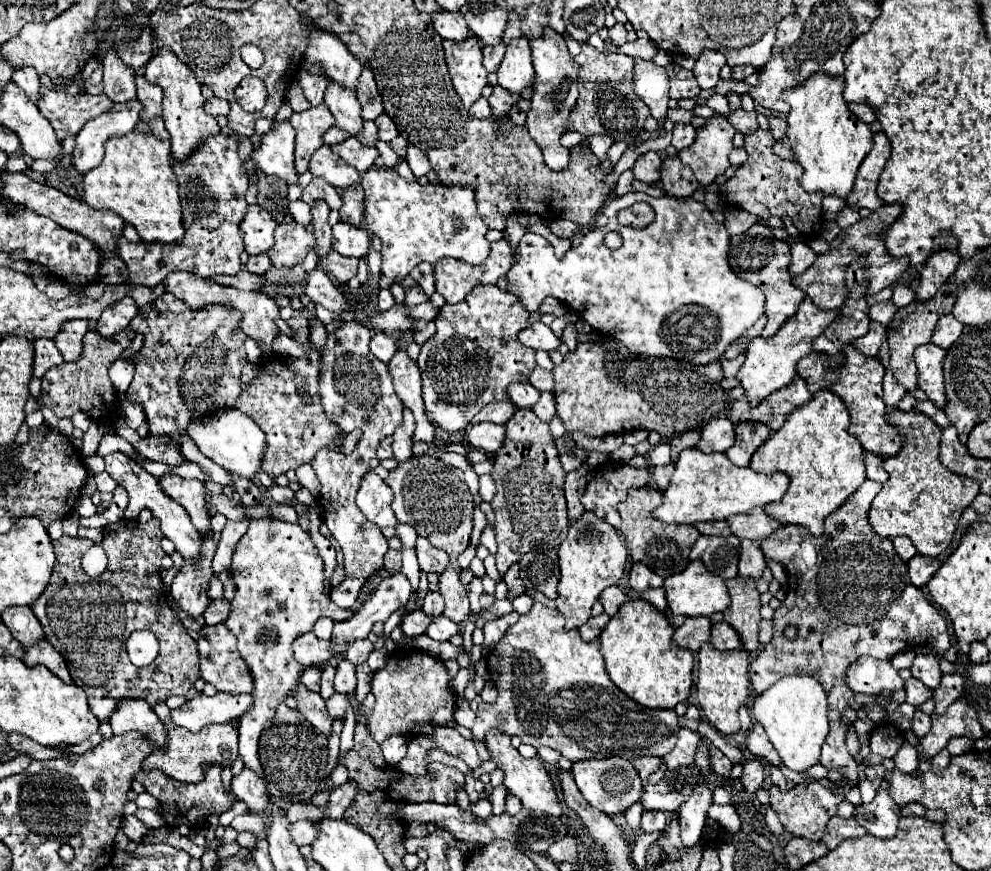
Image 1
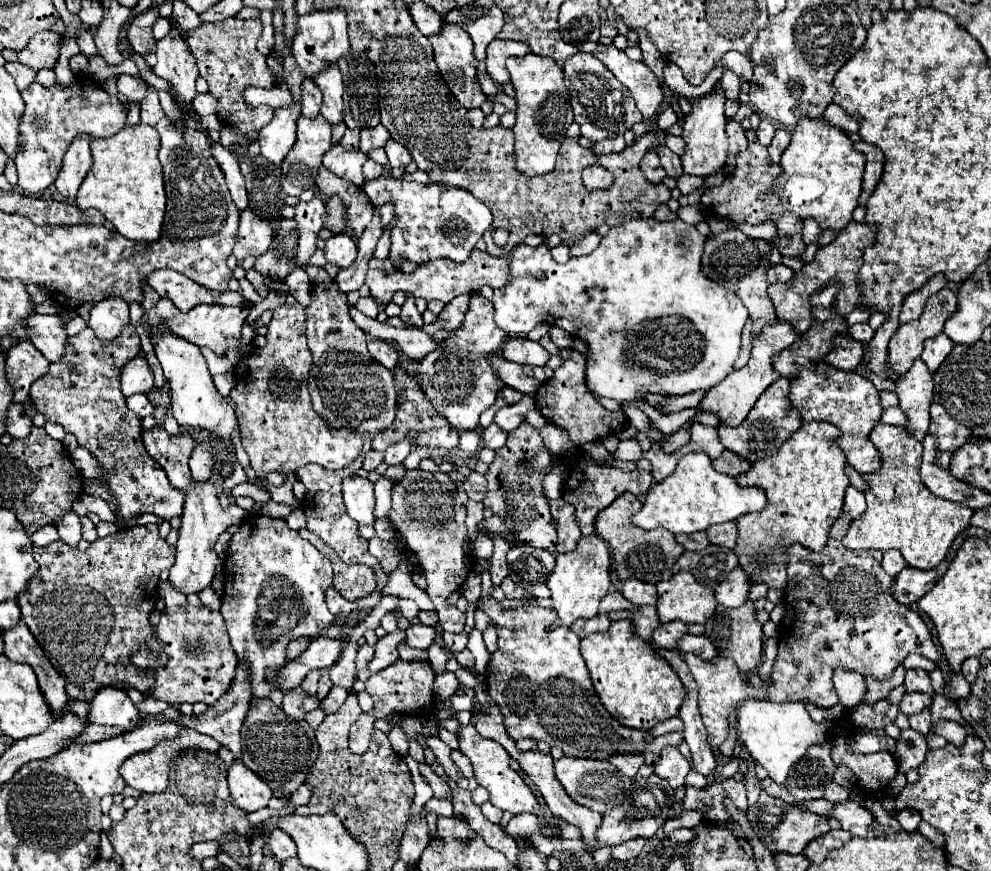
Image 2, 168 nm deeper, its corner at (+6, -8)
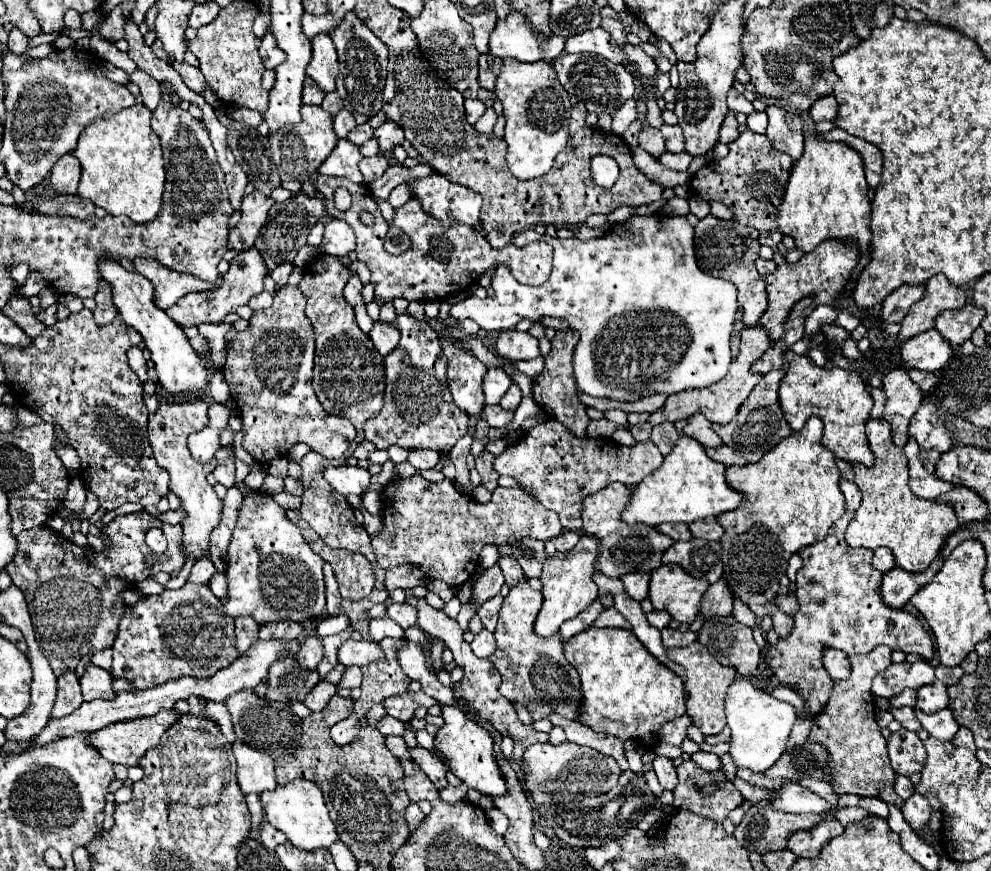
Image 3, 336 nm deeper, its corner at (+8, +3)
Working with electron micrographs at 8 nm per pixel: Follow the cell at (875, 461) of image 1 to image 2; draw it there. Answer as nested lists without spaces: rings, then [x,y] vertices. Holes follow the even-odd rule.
[[[847,465],[847,469],[845,469],[845,473],[847,473],[847,477],[849,477],[849,481],[851,481],[851,485],[853,487],[857,487],[859,491],[869,491],[869,487],[867,487],[867,483],[863,481],[863,475],[859,473],[859,471],[855,471],[851,465]]]

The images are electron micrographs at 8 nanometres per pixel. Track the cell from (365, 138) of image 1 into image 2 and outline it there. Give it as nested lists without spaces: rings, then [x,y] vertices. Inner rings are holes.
[[[347,129],[343,139],[341,139],[341,145],[347,149],[347,151],[353,151],[353,149],[359,149],[359,131],[355,129]]]

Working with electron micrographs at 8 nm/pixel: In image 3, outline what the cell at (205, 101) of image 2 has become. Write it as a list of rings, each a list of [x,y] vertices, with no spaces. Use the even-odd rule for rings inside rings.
[[[173,62],[173,68],[177,68],[177,72],[181,74],[181,78],[185,80],[185,84],[187,84],[193,92],[197,92],[197,94],[203,92],[203,88],[205,88],[207,82],[205,82],[205,76],[201,74],[199,68],[189,66],[187,62]]]

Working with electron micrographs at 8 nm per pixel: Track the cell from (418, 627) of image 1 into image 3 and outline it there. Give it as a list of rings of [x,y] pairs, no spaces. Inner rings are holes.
[[[345,640],[337,652],[337,660],[343,666],[365,666],[373,660],[381,660],[383,652],[381,646],[375,642],[355,642],[355,640]]]

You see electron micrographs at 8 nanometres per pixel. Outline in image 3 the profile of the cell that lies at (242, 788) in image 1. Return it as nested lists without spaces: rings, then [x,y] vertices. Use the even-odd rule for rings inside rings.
[[[233,742],[233,754],[237,758],[237,780],[245,794],[261,794],[263,790],[273,790],[275,782],[275,760],[245,742]]]

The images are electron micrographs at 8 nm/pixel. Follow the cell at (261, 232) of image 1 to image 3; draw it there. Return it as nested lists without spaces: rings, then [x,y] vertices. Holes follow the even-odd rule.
[[[251,192],[243,196],[243,206],[241,206],[241,220],[239,224],[229,232],[229,240],[233,244],[233,250],[241,252],[253,246],[261,226],[267,220],[269,208],[275,204],[271,196],[265,196],[261,192]]]

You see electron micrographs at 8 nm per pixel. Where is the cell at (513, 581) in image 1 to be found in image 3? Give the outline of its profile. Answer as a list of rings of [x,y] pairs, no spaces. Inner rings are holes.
[[[501,556],[501,558],[499,558],[499,568],[501,568],[501,572],[503,572],[503,576],[505,576],[505,582],[507,582],[509,586],[515,586],[515,584],[519,582],[519,578],[523,576],[521,566],[519,566],[517,560],[513,560],[511,556]]]

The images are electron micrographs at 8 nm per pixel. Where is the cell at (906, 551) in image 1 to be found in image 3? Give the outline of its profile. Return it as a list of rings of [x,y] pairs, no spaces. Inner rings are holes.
[[[877,548],[877,550],[873,552],[871,564],[873,564],[873,568],[877,568],[877,570],[883,572],[883,574],[889,572],[891,568],[895,568],[895,560],[893,560],[891,550],[887,550],[887,548]]]

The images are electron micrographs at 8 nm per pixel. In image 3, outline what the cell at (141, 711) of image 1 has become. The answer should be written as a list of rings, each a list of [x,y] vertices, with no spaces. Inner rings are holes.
[[[87,664],[85,666],[85,672],[81,674],[79,678],[81,682],[81,692],[83,692],[83,698],[85,700],[97,700],[97,698],[103,698],[103,700],[111,700],[115,696],[115,692],[111,690],[111,674],[99,666],[93,666],[93,664]]]

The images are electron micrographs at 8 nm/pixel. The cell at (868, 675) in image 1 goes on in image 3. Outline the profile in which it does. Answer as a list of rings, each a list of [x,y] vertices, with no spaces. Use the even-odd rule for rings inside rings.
[[[833,648],[825,650],[825,654],[823,654],[823,666],[825,666],[825,670],[829,672],[829,676],[833,680],[845,680],[845,678],[849,678],[849,670],[851,670],[849,658],[841,650],[833,650]]]

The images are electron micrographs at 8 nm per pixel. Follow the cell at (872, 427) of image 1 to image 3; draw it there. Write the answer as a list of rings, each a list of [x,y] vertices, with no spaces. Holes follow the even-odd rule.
[[[791,350],[785,354],[789,370],[785,372],[779,384],[779,404],[783,408],[785,420],[789,426],[799,432],[811,416],[819,416],[825,424],[821,444],[835,452],[837,458],[855,464],[863,462],[865,466],[873,464],[873,454],[865,438],[865,422],[873,408],[873,398],[863,384],[861,376],[853,370],[841,368],[819,368],[807,356],[797,356]]]

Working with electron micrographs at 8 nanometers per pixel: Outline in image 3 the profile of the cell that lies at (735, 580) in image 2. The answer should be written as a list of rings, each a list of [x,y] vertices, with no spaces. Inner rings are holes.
[[[723,580],[711,584],[701,600],[701,620],[707,622],[713,616],[729,616],[733,610],[733,596]]]

